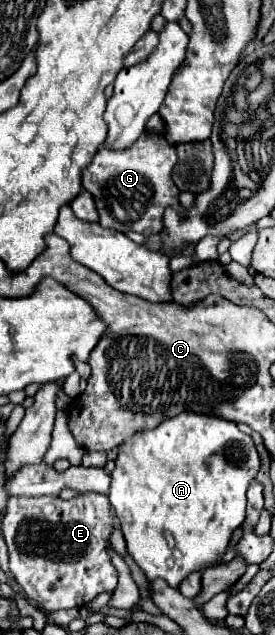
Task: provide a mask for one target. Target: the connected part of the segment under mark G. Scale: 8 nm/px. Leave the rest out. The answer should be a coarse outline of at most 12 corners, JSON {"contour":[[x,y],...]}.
{"contour":[[145,133],[133,149],[99,149],[83,173],[99,223],[163,231],[183,211],[175,147]]}

